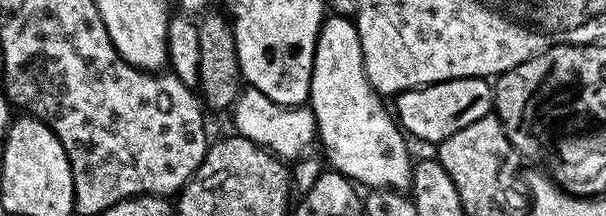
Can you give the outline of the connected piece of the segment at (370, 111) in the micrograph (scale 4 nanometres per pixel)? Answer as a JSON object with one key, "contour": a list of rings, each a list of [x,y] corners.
{"contour":[[[329,16],[323,22],[317,37],[316,54],[313,57],[313,71],[310,79],[310,95],[307,104],[316,117],[316,131],[319,144],[324,144],[324,153],[333,170],[344,173],[357,186],[373,189],[407,190],[412,183],[414,157],[408,154],[409,142],[398,124],[397,118],[388,114],[383,105],[381,94],[376,92],[366,75],[362,59],[362,43],[358,39],[355,20],[347,17]]]}

